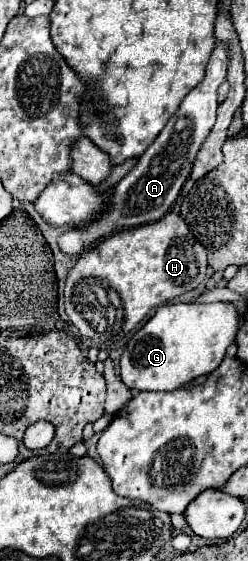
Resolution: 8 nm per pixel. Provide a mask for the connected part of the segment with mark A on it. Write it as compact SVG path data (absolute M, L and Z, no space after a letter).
M217 41L211 61L207 65L205 79L183 99L179 111L169 119L165 129L159 133L155 143L139 157L139 163L125 175L117 185L115 191L107 203L107 213L101 215L97 223L89 223L89 227L83 227L81 231L67 231L59 237L61 249L77 257L81 251L85 251L89 245L97 243L99 239L107 237L111 231L123 229L123 227L137 227L151 221L161 219L177 199L183 183L191 175L191 167L195 161L195 153L201 147L203 139L211 131L217 115L217 87L227 79L227 63L231 59L231 45L227 41Z

